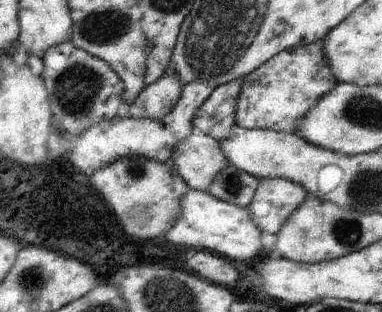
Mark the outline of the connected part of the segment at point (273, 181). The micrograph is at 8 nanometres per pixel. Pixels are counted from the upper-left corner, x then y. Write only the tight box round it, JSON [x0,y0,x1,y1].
[246,178,308,238]

